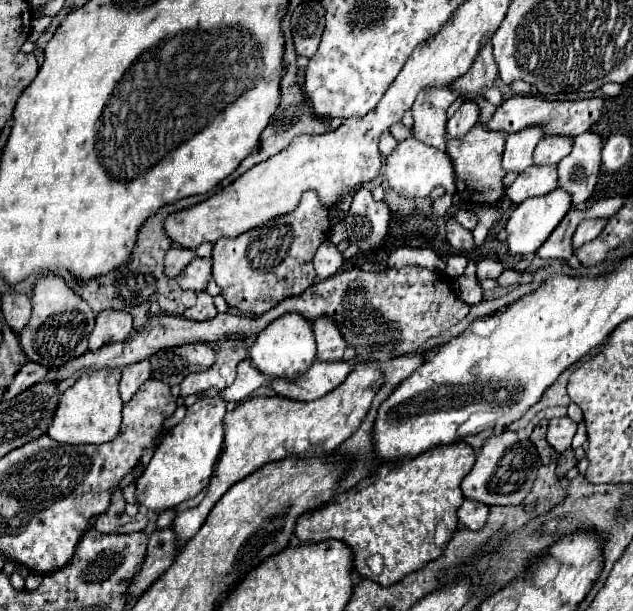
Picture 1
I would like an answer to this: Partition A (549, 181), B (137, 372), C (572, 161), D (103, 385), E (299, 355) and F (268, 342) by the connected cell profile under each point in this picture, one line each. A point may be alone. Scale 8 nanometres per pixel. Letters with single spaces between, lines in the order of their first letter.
A
B
C
D
E F

